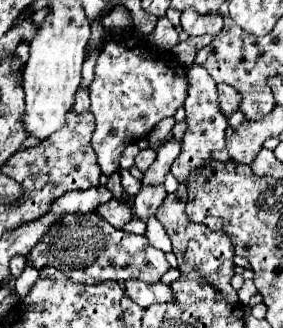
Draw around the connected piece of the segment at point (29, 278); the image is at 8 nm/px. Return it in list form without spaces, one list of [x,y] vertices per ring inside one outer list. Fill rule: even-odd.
[[[30,264],[24,268],[24,272],[16,278],[16,294],[18,298],[26,296],[28,290],[32,288],[32,284],[38,280],[38,270],[34,270]]]

